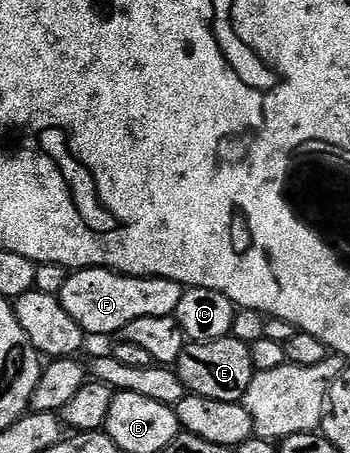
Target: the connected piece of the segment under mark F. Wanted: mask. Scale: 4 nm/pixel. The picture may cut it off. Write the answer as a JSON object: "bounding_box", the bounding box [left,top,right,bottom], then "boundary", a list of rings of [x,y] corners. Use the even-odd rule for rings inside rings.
{"bounding_box":[59,268,185,337],"boundary":[[[82,268],[69,274],[66,286],[62,286],[59,297],[66,314],[70,314],[70,318],[74,318],[74,322],[78,322],[78,326],[82,326],[82,330],[89,337],[115,337],[126,326],[130,326],[134,318],[162,318],[173,315],[178,302],[182,302],[184,290],[185,285],[157,276],[125,276],[113,272],[111,268]]]}

